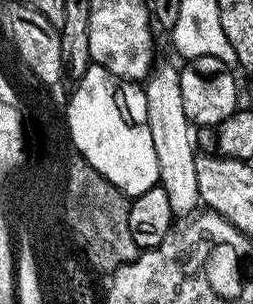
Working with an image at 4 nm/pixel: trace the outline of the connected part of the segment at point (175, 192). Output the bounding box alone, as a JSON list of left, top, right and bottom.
[145,65,200,216]

